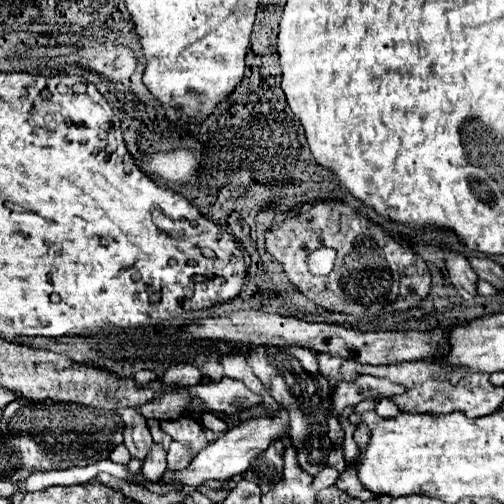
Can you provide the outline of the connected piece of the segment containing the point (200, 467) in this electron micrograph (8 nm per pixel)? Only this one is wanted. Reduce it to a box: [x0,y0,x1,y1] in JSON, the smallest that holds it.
[164,408,290,486]

